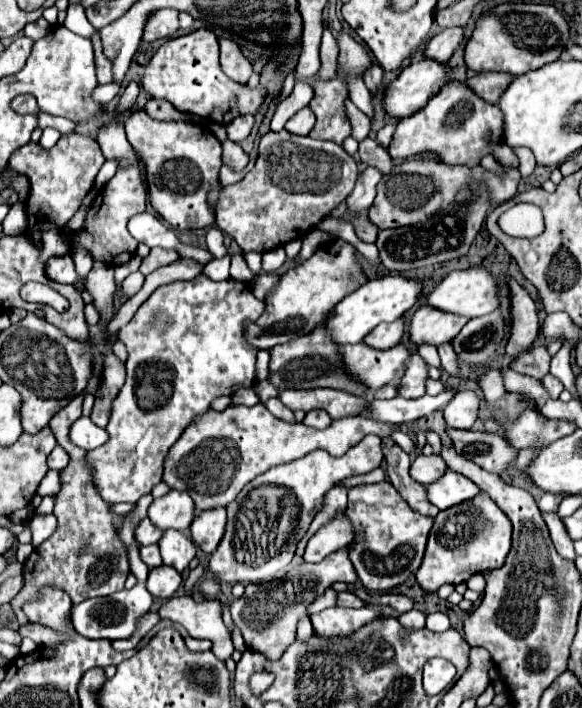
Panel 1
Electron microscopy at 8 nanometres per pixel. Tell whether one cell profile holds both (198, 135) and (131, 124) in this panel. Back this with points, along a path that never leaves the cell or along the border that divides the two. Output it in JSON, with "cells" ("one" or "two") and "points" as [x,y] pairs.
{"cells":"one","points":[[185,131]]}

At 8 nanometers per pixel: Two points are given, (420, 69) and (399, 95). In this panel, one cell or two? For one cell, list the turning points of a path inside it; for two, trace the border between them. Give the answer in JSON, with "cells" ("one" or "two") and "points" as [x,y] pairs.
{"cells":"one","points":[[414,85]]}

